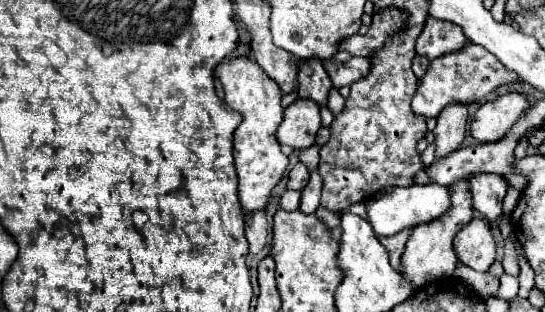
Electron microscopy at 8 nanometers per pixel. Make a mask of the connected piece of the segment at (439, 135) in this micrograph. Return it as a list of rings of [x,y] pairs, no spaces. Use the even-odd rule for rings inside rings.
[[[452,104],[438,116],[438,124],[434,128],[436,160],[446,158],[448,154],[460,148],[466,134],[466,120],[468,120],[468,110],[462,104]]]

